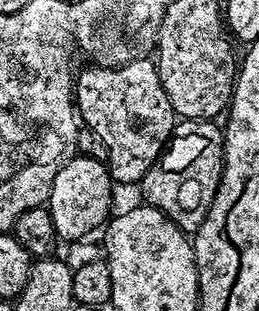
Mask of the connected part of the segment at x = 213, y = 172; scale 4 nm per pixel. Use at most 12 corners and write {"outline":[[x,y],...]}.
{"outline":[[180,120],[142,200],[194,235],[223,174],[223,131]]}

